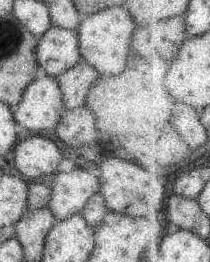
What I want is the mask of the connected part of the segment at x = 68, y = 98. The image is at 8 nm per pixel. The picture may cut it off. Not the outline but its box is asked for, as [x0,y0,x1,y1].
[55,61,97,110]

